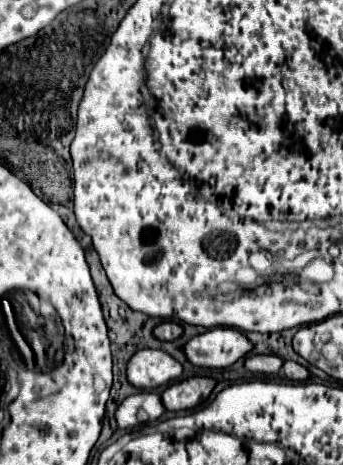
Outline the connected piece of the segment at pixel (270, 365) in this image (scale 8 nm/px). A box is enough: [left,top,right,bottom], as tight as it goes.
[245,355,283,373]

